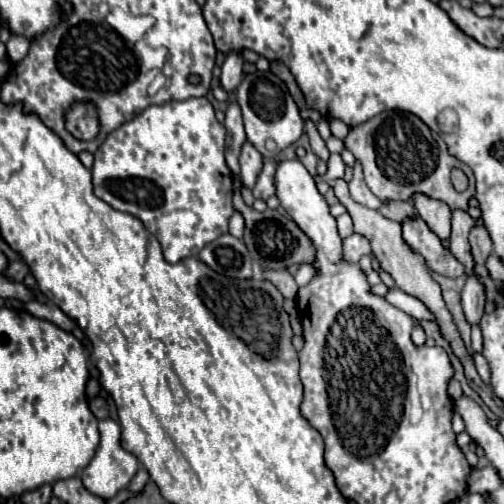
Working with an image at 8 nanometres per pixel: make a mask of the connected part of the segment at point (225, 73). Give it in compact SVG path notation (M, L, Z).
M231 52L227 54L223 66L221 66L221 86L227 90L227 92L233 92L239 82L243 80L243 60L241 60L241 54L237 52Z

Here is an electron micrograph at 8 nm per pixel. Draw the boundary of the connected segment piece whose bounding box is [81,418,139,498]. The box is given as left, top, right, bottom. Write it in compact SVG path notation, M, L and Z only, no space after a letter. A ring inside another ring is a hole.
M101 420L99 434L101 444L95 452L95 458L83 468L81 480L91 494L113 498L133 480L139 470L139 460L121 448L119 424L115 420Z

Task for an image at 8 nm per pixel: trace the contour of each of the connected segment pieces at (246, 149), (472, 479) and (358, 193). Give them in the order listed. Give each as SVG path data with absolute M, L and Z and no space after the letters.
M251 142L243 144L239 164L241 164L241 180L243 180L243 184L247 188L253 188L253 184L257 180L257 174L259 174L261 166L263 166L263 156L251 146Z
M493 466L471 468L465 492L467 494L473 494L473 492L495 492L499 486L501 486L501 480L499 480L497 472L493 470Z
M355 160L353 166L353 180L349 182L349 190L351 190L351 198L363 206L369 206L373 210L377 210L381 206L381 200L367 188L367 184L363 182L363 168L361 162Z

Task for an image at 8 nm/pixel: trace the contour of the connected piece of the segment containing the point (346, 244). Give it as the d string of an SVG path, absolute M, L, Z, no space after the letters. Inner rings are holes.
M351 234L349 238L343 240L343 258L345 262L359 262L359 258L363 254L373 254L371 252L371 242L367 242L367 238L363 238L361 234Z

